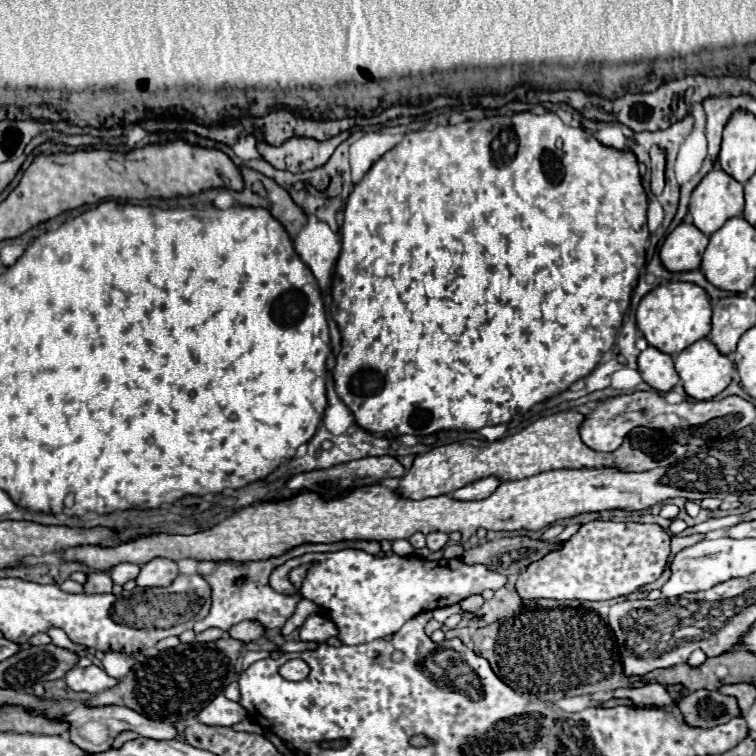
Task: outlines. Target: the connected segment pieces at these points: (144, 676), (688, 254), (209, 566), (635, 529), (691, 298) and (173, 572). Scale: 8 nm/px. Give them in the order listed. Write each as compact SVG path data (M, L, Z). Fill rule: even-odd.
M228 636L208 644L200 644L200 642L178 644L176 648L158 652L158 656L150 660L138 662L132 668L132 672L120 680L120 684L100 692L96 698L88 700L88 704L92 706L118 704L118 706L132 708L142 716L148 716L152 720L162 720L162 722L192 720L200 712L200 708L204 708L216 694L222 694L226 686L234 680L238 656L244 650L244 646L246 646L244 642Z
M682 222L668 234L660 248L660 260L668 272L690 272L700 268L708 236L704 236L694 224Z
M320 544L296 546L290 552L286 552L284 556L268 558L268 560L260 560L260 562L234 562L234 560L200 562L198 572L210 584L214 604L212 604L210 614L204 620L200 620L194 630L202 632L206 628L216 626L216 628L228 632L234 624L238 624L242 620L256 620L256 622L264 624L264 628L282 628L284 622L294 614L296 604L300 602L300 598L286 598L284 594L278 594L270 586L270 574L274 572L274 568L278 568L280 564L290 560L292 556L304 556L304 554L310 554L310 552L320 552ZM238 580L244 580L244 582L238 586Z
M594 520L580 526L562 548L532 562L516 580L516 592L524 600L614 600L630 596L660 578L668 568L670 532L658 524Z
M668 282L654 288L642 298L636 310L636 324L650 346L660 348L660 352L676 356L684 348L702 340L710 332L710 298L708 294L690 282Z
M154 558L148 564L142 566L136 584L142 588L154 588L154 586L168 586L178 576L178 564L174 560L166 558Z

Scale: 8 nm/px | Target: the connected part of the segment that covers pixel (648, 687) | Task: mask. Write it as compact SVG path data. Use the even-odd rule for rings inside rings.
M644 684L640 688L618 688L614 690L618 698L630 698L636 706L644 708L664 708L672 704L670 694L662 684Z

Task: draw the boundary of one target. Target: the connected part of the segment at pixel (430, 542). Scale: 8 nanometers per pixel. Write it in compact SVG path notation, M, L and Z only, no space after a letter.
M432 532L426 536L426 546L430 552L442 550L446 546L446 542L448 542L448 534L444 534L444 532Z

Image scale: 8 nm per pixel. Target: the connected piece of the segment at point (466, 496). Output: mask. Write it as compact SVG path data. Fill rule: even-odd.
M488 476L488 478L482 478L482 480L476 480L460 490L456 490L452 496L458 498L458 500L484 500L488 498L492 492L496 492L496 488L504 484L502 480L496 480L496 476Z

